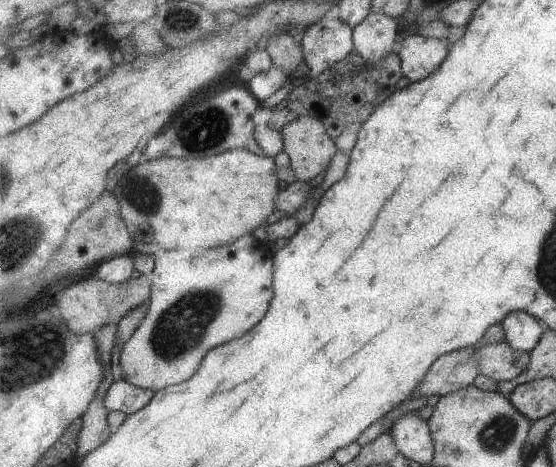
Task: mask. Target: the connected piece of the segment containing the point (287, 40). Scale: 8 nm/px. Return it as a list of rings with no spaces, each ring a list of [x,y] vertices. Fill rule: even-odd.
[[[279,33],[267,41],[267,49],[271,54],[274,65],[281,71],[291,74],[301,65],[306,63],[305,52],[300,36],[291,33]]]

